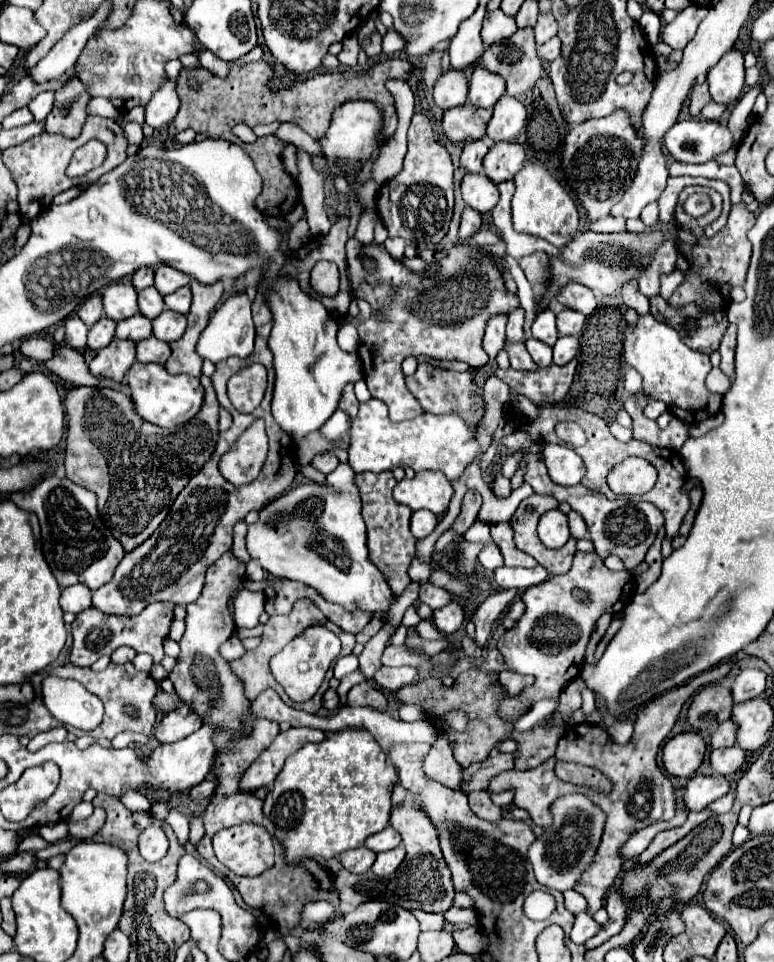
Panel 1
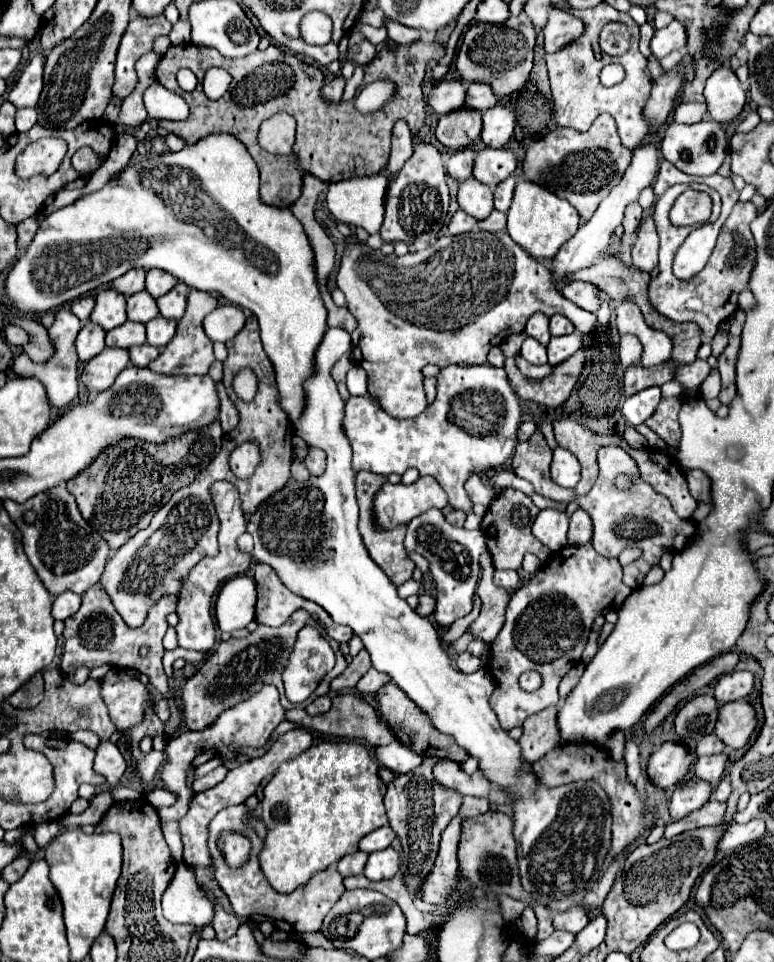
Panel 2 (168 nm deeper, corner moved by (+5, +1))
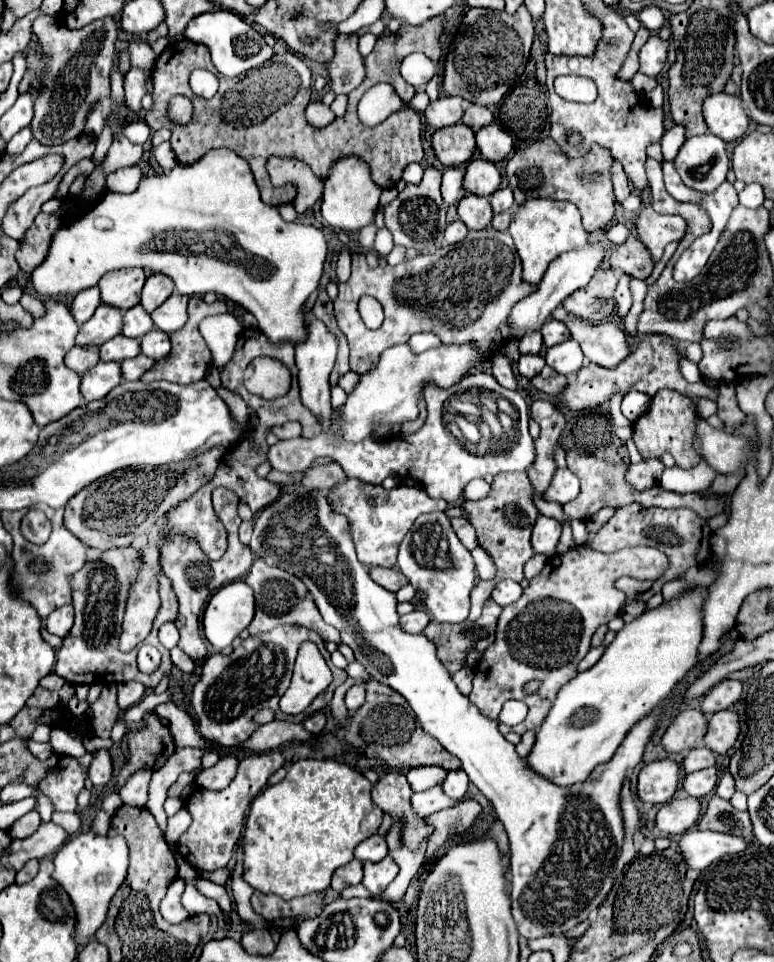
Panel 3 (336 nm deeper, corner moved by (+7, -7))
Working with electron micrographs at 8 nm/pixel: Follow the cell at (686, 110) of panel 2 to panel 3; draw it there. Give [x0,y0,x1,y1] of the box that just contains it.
[660,124,686,160]

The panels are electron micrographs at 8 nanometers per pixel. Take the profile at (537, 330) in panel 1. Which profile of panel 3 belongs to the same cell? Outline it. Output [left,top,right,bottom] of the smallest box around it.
[520,332,542,354]

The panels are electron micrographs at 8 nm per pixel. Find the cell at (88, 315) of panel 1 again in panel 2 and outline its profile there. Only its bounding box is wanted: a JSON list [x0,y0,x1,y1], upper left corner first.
[72,296,94,322]

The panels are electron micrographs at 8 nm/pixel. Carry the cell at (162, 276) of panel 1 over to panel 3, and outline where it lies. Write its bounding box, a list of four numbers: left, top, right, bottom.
[142,274,174,312]

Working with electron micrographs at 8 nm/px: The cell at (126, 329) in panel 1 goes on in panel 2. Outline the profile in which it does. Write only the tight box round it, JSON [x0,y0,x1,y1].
[106,320,146,348]

